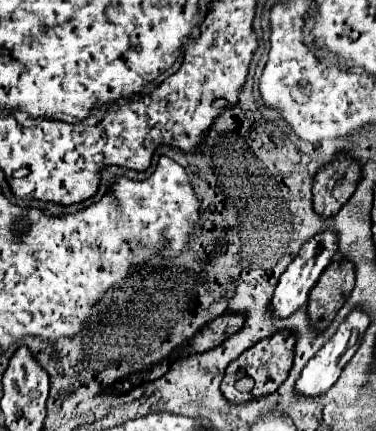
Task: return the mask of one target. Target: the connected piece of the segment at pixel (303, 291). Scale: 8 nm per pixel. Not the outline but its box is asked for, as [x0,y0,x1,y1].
[271,230,337,318]

